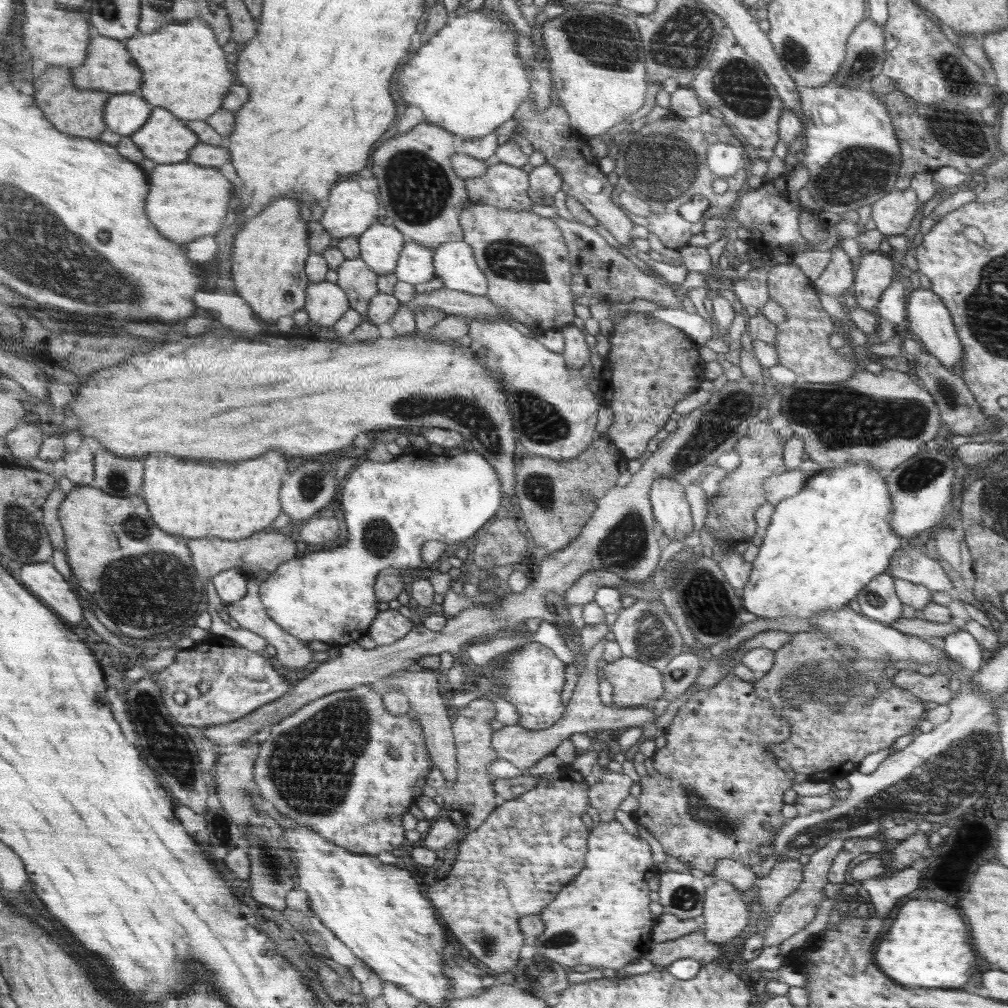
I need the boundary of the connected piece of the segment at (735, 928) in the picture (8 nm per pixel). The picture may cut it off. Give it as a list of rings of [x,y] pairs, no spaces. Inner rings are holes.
[[[728,880],[707,884],[703,913],[706,939],[716,944],[734,940],[748,924],[746,902],[738,898],[736,887]]]

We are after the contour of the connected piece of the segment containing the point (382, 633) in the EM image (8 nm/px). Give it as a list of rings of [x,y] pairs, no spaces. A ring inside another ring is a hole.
[[[387,609],[379,612],[367,636],[370,636],[377,646],[395,643],[411,633],[412,622],[404,618],[404,610]]]

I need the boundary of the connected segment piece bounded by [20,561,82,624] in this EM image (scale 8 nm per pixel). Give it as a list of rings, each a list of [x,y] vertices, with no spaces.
[[[44,561],[43,563],[20,565],[20,568],[22,568],[22,570],[20,570],[21,584],[24,584],[26,588],[30,588],[40,600],[44,600],[44,603],[52,608],[52,612],[56,612],[61,619],[68,620],[68,622],[72,624],[78,624],[78,622],[82,620],[82,608],[80,608],[80,604],[78,604],[76,596],[70,594],[70,588],[68,588],[64,576],[58,574],[52,564],[48,564],[48,561]]]

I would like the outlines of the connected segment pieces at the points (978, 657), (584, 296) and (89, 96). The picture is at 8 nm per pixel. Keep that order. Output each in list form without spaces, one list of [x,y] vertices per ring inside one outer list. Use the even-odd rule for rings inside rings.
[[[968,632],[948,634],[942,639],[941,645],[952,661],[958,662],[964,669],[978,671],[985,664],[979,642]]]
[[[556,215],[551,218],[560,229],[568,248],[572,280],[570,290],[574,295],[574,302],[590,306],[591,304],[623,302],[627,303],[635,298],[663,303],[672,309],[680,309],[682,301],[674,294],[674,286],[664,278],[660,281],[650,277],[636,268],[632,257],[623,250],[616,250],[594,229],[594,227],[576,220],[567,220]]]
[[[50,65],[44,74],[36,77],[33,85],[36,106],[43,110],[48,120],[60,130],[60,133],[96,141],[108,130],[105,110],[112,94],[100,90],[80,89],[72,79],[72,67]]]

